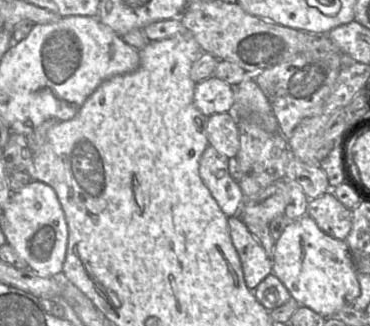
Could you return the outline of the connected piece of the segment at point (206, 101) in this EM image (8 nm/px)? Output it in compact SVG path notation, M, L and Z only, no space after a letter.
M213 75L196 83L194 104L207 117L216 113L233 112L235 88Z

